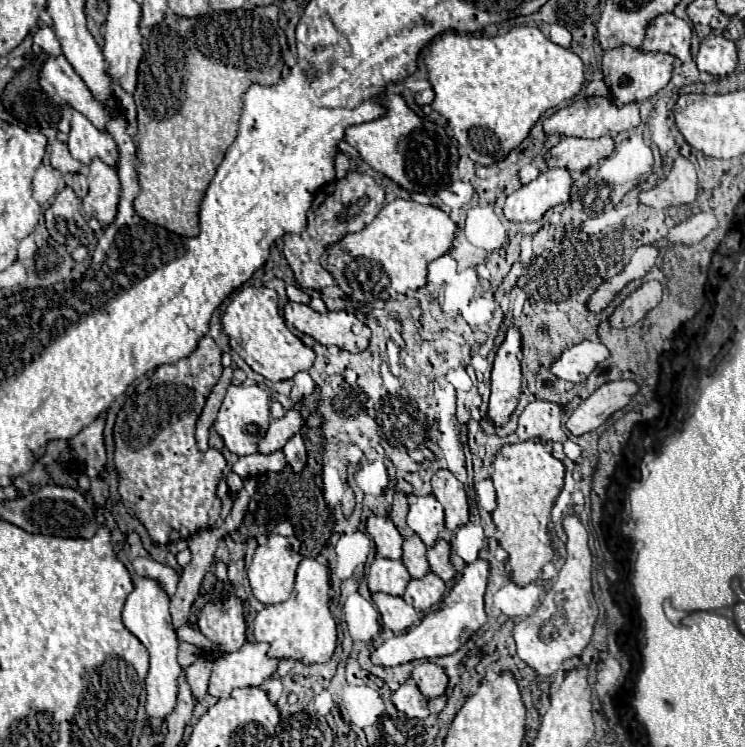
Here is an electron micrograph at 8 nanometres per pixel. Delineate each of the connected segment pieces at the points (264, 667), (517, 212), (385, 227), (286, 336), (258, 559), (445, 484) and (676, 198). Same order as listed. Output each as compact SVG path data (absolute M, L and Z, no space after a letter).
M245 643L243 649L217 657L211 671L209 695L217 699L229 697L233 687L257 687L269 679L277 669L277 661L267 657L267 649L267 643Z
M547 169L547 171L539 173L537 179L519 187L515 193L511 193L505 201L503 213L509 221L539 221L545 211L549 211L551 207L555 207L559 203L569 201L569 191L571 191L569 171L567 169Z
M395 199L359 233L329 245L321 257L321 265L333 275L337 287L357 303L357 311L369 315L375 301L395 299L411 289L425 287L429 261L449 251L455 229L457 225L441 209L411 199Z
M239 287L223 311L221 329L229 337L231 349L247 361L255 373L267 377L269 381L291 379L297 371L307 371L315 361L315 353L287 329L283 317L279 315L277 293L269 287Z
M271 533L267 537L267 543L257 547L257 551L253 555L253 563L247 569L251 591L253 591L255 599L261 601L263 605L287 601L291 597L291 591L295 585L295 573L297 573L301 559L303 557L299 553L299 541L295 537L283 537L283 535Z
M439 469L433 475L431 485L433 485L433 495L445 509L445 527L453 531L459 525L465 525L469 521L469 505L463 485L447 469Z
M679 155L673 161L673 167L671 167L671 173L667 175L667 179L661 185L653 187L651 191L641 191L639 201L643 205L663 209L663 207L671 207L671 205L691 203L695 199L695 195L697 195L695 167L689 159Z

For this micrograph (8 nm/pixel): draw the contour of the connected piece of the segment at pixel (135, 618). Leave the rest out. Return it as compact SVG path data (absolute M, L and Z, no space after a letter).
M139 577L135 579L135 589L127 597L127 603L123 607L125 627L147 647L149 657L151 657L151 667L145 679L145 689L147 689L147 719L153 731L159 731L165 717L173 711L175 699L177 699L177 677L179 677L177 635L171 625L169 601L171 599L159 581L151 577Z

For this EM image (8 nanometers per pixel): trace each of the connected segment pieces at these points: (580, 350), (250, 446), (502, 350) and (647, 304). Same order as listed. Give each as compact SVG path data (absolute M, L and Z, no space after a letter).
M583 341L577 343L561 353L559 359L555 359L549 367L549 371L565 381L585 381L587 375L609 357L609 351L601 343Z
M231 385L227 389L227 397L221 403L219 415L213 423L213 429L223 439L225 447L239 457L253 455L253 453L257 453L257 443L267 433L267 427L269 427L269 397L267 397L267 393L263 389L259 389L257 385L251 385L251 387Z
M509 327L505 341L497 349L491 371L491 397L487 419L493 427L505 427L519 403L521 365L517 359L517 351L521 351L521 333L515 327Z
M647 281L637 291L629 293L627 299L613 311L609 317L609 325L613 329L625 329L641 321L647 311L651 311L661 301L663 287L659 281Z

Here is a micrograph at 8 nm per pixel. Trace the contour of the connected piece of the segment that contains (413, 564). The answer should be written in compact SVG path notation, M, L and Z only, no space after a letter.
M417 535L403 541L403 565L415 579L421 579L429 573L429 563L425 553L427 553L427 547Z

